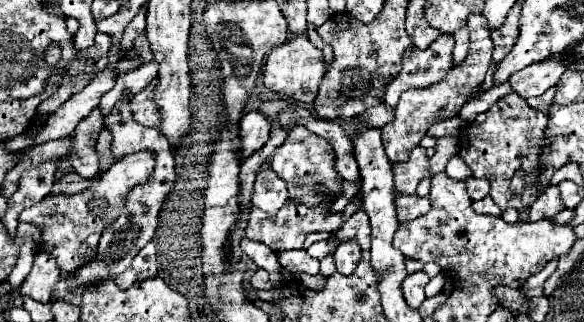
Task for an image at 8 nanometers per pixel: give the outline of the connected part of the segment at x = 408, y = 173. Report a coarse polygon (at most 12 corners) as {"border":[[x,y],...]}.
{"border":[[426,149],[410,151],[406,163],[394,163],[396,193],[410,195],[428,175]]}

